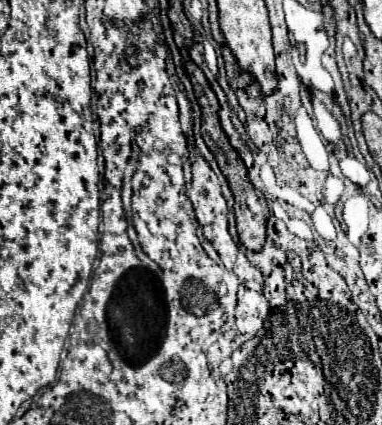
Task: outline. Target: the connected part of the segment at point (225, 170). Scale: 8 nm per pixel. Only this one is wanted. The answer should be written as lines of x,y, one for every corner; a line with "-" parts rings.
202,124
202,138
206,142
206,146
210,148
210,152
214,154
224,178
228,180
228,186
234,194
234,214
236,214
236,228
238,228
238,238
240,244
246,246
248,250
260,250
264,240
266,240
266,220
268,220
268,208
264,208
256,188
252,186
252,182
248,180
248,172
246,166
242,162
242,158
238,156
238,152
230,146
224,130
220,128
220,124

